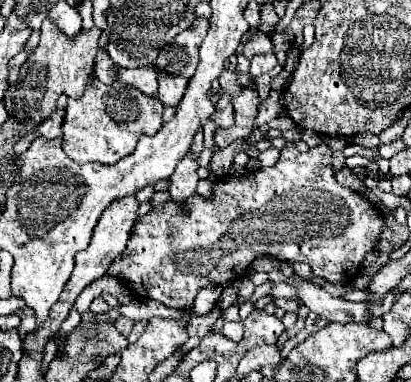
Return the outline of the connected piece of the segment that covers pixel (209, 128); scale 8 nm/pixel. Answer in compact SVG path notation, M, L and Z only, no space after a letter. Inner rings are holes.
M208 120L207 123L203 126L204 129L204 147L206 149L216 149L216 143L214 143L214 133L217 130L216 124Z

